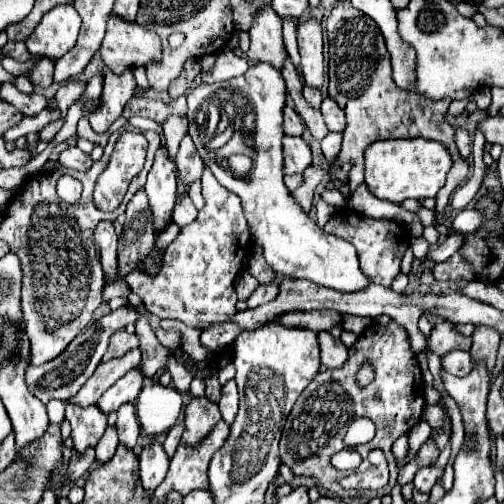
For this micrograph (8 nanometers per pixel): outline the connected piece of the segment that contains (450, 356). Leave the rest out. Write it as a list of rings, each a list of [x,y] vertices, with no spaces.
[[[452,350],[444,356],[440,356],[440,364],[446,372],[450,372],[454,376],[466,376],[472,370],[472,356],[470,356],[470,352],[464,352],[464,350]]]

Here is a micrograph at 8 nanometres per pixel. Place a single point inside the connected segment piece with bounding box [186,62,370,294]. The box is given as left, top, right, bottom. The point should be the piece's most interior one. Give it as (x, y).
(295, 246)

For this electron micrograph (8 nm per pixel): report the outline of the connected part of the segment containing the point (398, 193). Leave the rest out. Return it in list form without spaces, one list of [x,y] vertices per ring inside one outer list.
[[[424,138],[374,142],[364,152],[364,182],[376,198],[402,204],[408,198],[434,198],[446,182],[452,166],[450,154],[440,142],[424,142]]]

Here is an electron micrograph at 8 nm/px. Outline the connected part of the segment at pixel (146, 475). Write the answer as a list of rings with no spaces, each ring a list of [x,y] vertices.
[[[152,442],[150,446],[146,446],[140,454],[140,482],[146,494],[154,494],[154,490],[158,488],[158,484],[164,480],[166,472],[168,472],[168,456],[162,448],[160,442]]]

